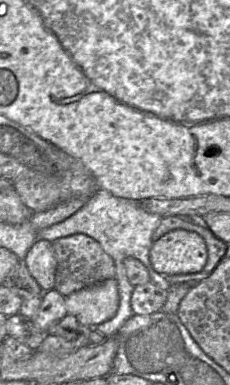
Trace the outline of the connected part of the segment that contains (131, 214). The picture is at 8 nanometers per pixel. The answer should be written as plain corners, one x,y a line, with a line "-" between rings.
99,189
76,213
62,222
41,229
37,234
37,240
45,239
50,242
73,234
86,234
95,239
114,260
115,279
118,282
120,298
118,311
113,318
94,327
106,338
114,337
124,323
134,315
131,308
131,296
135,286
127,278
123,264
124,259
133,257
140,260
148,269
152,283
166,291
171,287
167,278
156,272
150,262
150,249
153,244
152,236
161,219
162,217
158,214
145,211
139,205
139,201
116,197
107,190

